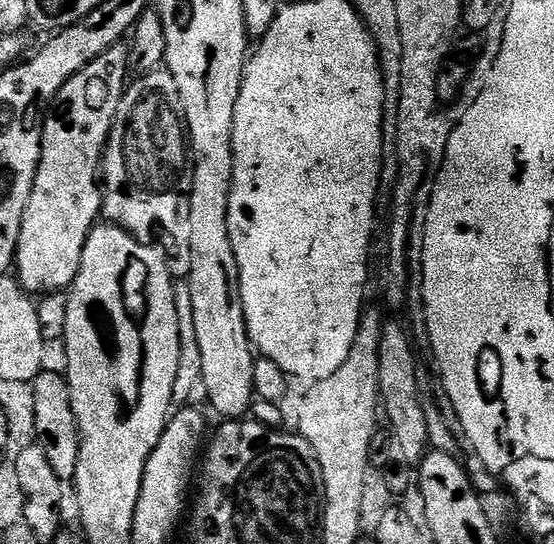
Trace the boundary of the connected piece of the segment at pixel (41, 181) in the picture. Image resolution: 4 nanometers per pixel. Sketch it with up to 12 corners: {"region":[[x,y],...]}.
{"region":[[125,45],[72,76],[42,129],[16,278],[69,291],[102,214]]}

